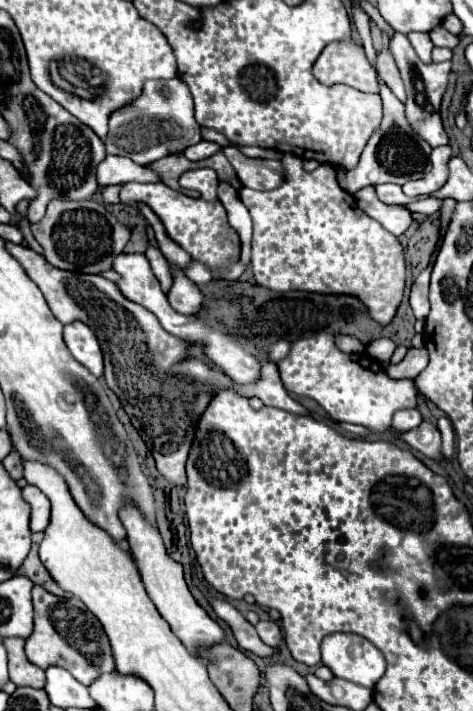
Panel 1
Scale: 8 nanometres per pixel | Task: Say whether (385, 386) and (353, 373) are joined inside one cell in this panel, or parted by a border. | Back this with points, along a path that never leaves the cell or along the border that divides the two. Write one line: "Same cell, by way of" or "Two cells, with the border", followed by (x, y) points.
Same cell, by way of (367, 385)

